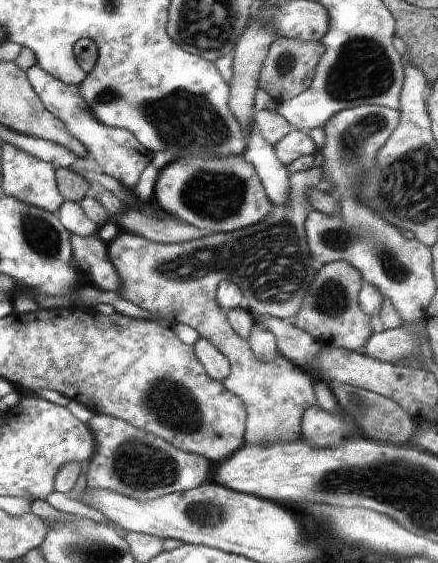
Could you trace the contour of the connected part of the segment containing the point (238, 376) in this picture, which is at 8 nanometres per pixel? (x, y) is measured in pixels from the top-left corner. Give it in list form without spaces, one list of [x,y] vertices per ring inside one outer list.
[[[323,167],[309,168],[290,175],[289,197],[285,205],[273,205],[269,215],[251,227],[244,227],[230,232],[207,233],[201,239],[187,241],[187,243],[157,243],[149,241],[145,237],[139,237],[135,233],[120,231],[109,243],[107,253],[109,261],[113,263],[113,269],[117,277],[121,279],[121,289],[117,295],[137,307],[149,311],[155,319],[165,321],[173,328],[179,324],[189,325],[199,332],[200,337],[205,337],[217,351],[220,351],[229,359],[230,371],[225,377],[223,385],[229,393],[235,393],[246,411],[246,431],[244,432],[244,444],[273,444],[274,442],[297,442],[302,440],[302,417],[306,409],[316,405],[314,376],[295,363],[289,361],[283,355],[277,355],[271,363],[261,363],[255,359],[247,339],[241,339],[229,325],[226,313],[216,301],[216,289],[221,281],[229,279],[239,287],[245,296],[244,306],[255,317],[272,316],[291,318],[299,313],[305,293],[309,291],[313,278],[321,269],[321,262],[316,261],[309,253],[307,237],[305,237],[304,221],[309,211],[312,211],[307,201],[307,189],[319,189],[323,193],[331,193],[337,200],[337,191],[329,187],[329,183],[321,181]]]

